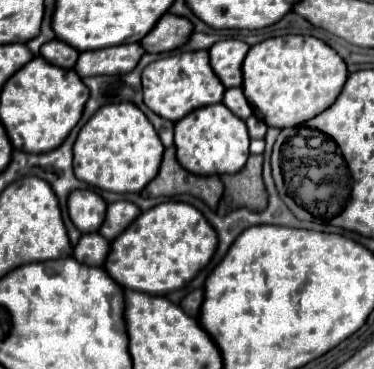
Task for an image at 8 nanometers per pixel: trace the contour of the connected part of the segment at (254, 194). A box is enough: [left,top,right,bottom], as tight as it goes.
[218,154,268,216]

